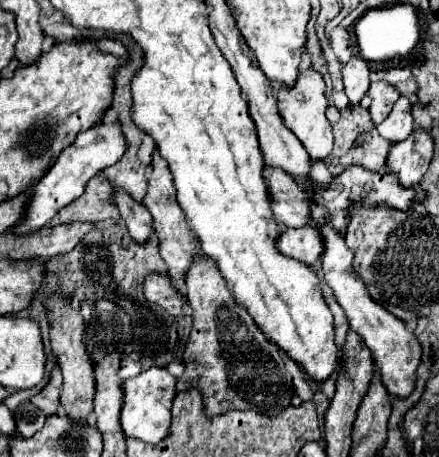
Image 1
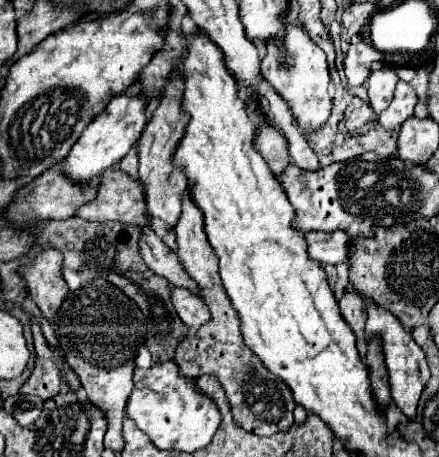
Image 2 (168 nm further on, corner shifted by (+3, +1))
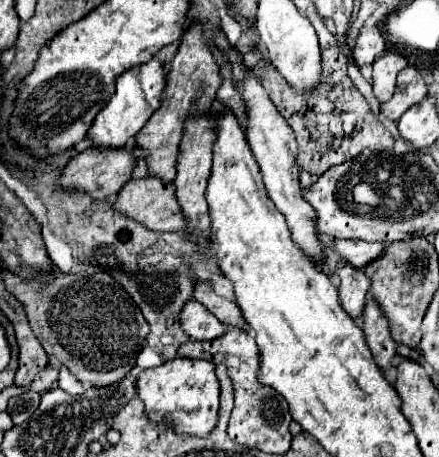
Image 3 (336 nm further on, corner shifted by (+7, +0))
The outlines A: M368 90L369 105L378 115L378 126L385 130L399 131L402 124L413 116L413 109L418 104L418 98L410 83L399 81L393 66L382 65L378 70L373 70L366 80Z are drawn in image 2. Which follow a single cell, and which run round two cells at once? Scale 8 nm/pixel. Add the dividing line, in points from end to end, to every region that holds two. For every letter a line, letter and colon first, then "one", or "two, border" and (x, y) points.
A: two, border (398, 80), (388, 106), (377, 114)

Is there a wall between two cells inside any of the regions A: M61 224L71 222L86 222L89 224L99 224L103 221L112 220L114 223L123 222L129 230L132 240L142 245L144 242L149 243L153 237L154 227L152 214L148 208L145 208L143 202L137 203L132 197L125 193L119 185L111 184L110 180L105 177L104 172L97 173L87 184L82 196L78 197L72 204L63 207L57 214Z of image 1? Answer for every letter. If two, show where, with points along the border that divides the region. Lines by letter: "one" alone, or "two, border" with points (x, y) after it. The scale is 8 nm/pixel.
A: two, border (113, 184), (112, 199), (119, 211), (121, 221)

